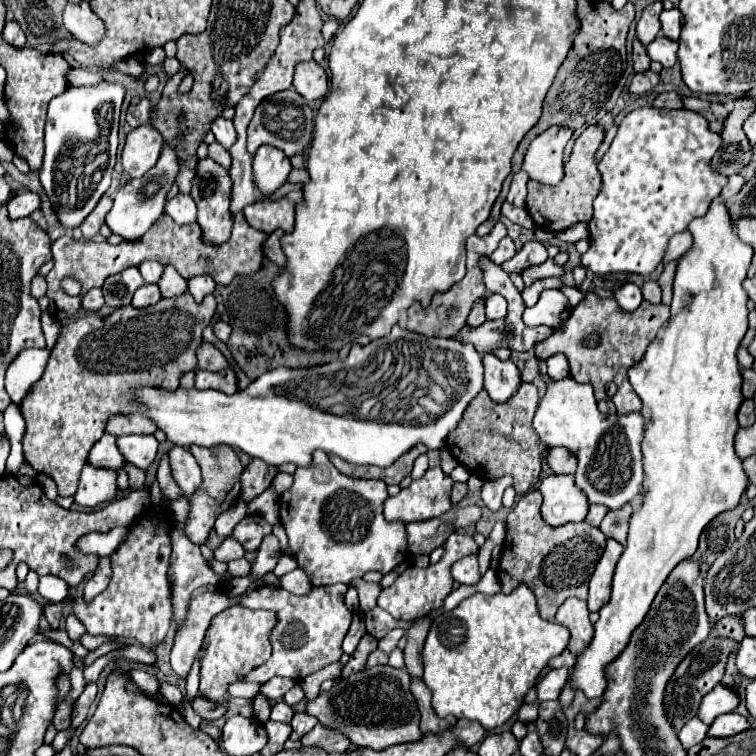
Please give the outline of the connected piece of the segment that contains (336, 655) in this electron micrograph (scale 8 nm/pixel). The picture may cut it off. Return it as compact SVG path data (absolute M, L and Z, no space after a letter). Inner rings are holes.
M333 584L333 586L313 586L309 594L295 596L283 588L259 588L247 594L241 604L247 608L267 608L275 610L279 622L271 634L273 654L271 658L261 664L259 668L247 674L247 682L269 682L273 676L287 676L295 682L301 682L309 674L325 668L331 662L339 662L343 650L341 642L349 630L353 620L353 610L345 606L345 592L347 584Z

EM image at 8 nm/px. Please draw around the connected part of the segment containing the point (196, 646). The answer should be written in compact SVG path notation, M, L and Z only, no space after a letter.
M203 592L189 602L189 614L187 614L185 626L175 634L175 642L171 650L171 668L177 676L181 678L189 676L195 656L201 650L203 636L211 622L211 616L219 614L223 608L229 608L229 604L239 604L243 596L245 594L229 598L225 594Z

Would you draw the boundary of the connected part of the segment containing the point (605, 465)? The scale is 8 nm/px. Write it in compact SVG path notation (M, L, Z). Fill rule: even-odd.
M573 378L549 382L543 400L533 418L533 428L541 442L547 446L567 446L579 460L575 472L575 484L585 492L589 504L603 504L609 510L617 510L627 502L633 502L641 492L643 464L641 464L641 438L643 418L639 412L627 415L606 415L597 410L597 400L591 384L579 384ZM611 428L627 440L611 440ZM607 434L607 436L603 436Z

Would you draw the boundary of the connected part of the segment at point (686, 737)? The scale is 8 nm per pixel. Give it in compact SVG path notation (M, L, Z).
M693 718L693 720L689 720L689 722L685 724L683 730L679 730L679 740L681 740L683 746L689 750L691 746L699 744L699 742L707 736L707 730L709 730L707 724L703 724L699 718Z

